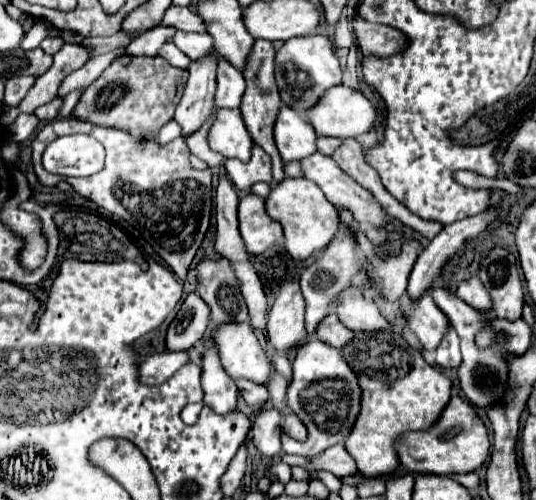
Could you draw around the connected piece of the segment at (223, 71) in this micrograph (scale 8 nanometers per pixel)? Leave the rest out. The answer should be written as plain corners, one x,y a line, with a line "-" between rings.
226,58
218,60
218,90
216,90
216,106
218,108
238,108
240,98
244,94
244,78
238,68
234,68

